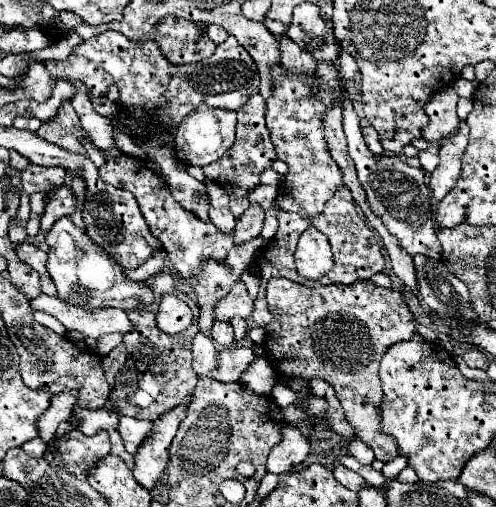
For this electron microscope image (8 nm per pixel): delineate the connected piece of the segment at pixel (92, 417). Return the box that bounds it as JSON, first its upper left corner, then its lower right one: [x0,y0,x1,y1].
[72,405,132,467]

